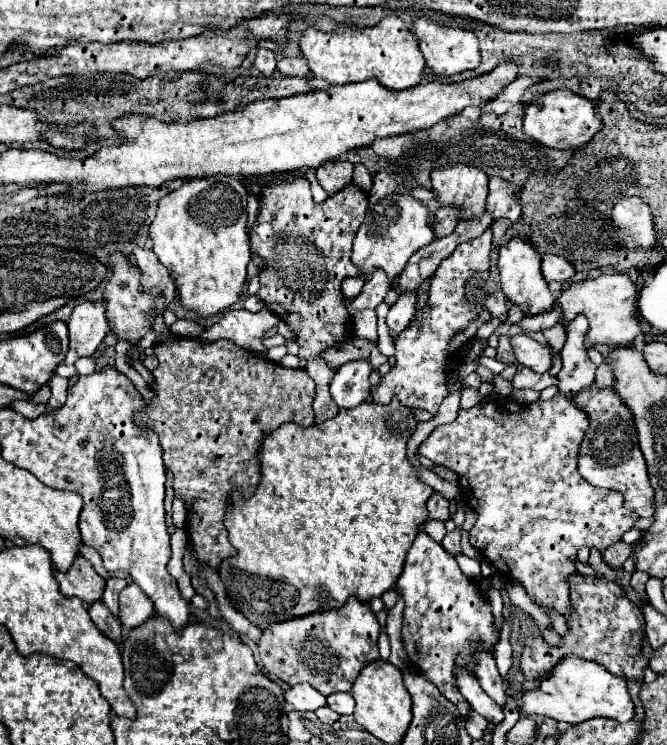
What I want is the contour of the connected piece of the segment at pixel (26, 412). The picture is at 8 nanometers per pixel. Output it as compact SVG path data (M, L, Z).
M13 402L11 408L29 420L33 420L45 412L45 404L33 404L33 402Z

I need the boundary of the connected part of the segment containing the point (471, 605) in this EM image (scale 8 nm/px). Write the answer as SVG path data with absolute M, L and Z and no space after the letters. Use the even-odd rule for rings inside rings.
M425 532L417 534L411 550L407 552L405 568L395 584L395 590L405 600L401 642L411 664L459 708L463 718L467 718L471 708L457 688L455 670L469 668L469 672L473 672L477 666L475 654L481 648L493 652L499 642L499 632L495 628L489 602L477 584L473 586L473 582L459 570L457 560Z

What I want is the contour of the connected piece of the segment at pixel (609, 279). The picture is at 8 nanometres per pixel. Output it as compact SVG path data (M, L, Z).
M603 274L593 280L581 280L561 290L557 302L561 306L563 322L571 322L579 314L587 316L589 330L585 336L585 346L593 348L597 344L611 344L611 346L627 346L631 340L635 340L643 326L635 318L635 306L637 306L637 286L629 280L625 274Z

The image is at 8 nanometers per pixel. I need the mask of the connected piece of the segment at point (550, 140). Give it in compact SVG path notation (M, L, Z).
M561 88L561 90L553 90L547 92L539 98L535 98L527 108L525 108L525 116L523 116L523 132L531 138L535 138L537 142L549 146L549 148L579 148L583 144L587 144L599 130L601 130L603 122L599 118L599 114L595 112L595 106L591 100L577 96L575 92Z

